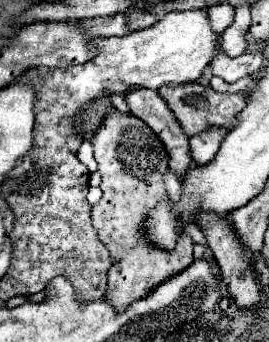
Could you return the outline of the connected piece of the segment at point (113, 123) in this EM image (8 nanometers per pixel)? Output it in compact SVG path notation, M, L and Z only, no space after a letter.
M113 109L97 135L93 137L95 159L101 173L103 197L91 207L91 221L111 253L111 267L107 271L105 299L117 313L123 313L131 303L145 299L157 285L179 275L193 263L193 241L181 233L175 251L157 251L141 233L141 219L147 207L153 207L159 199L167 197L163 185L163 173L167 171L167 151L153 131L135 115L123 115Z

